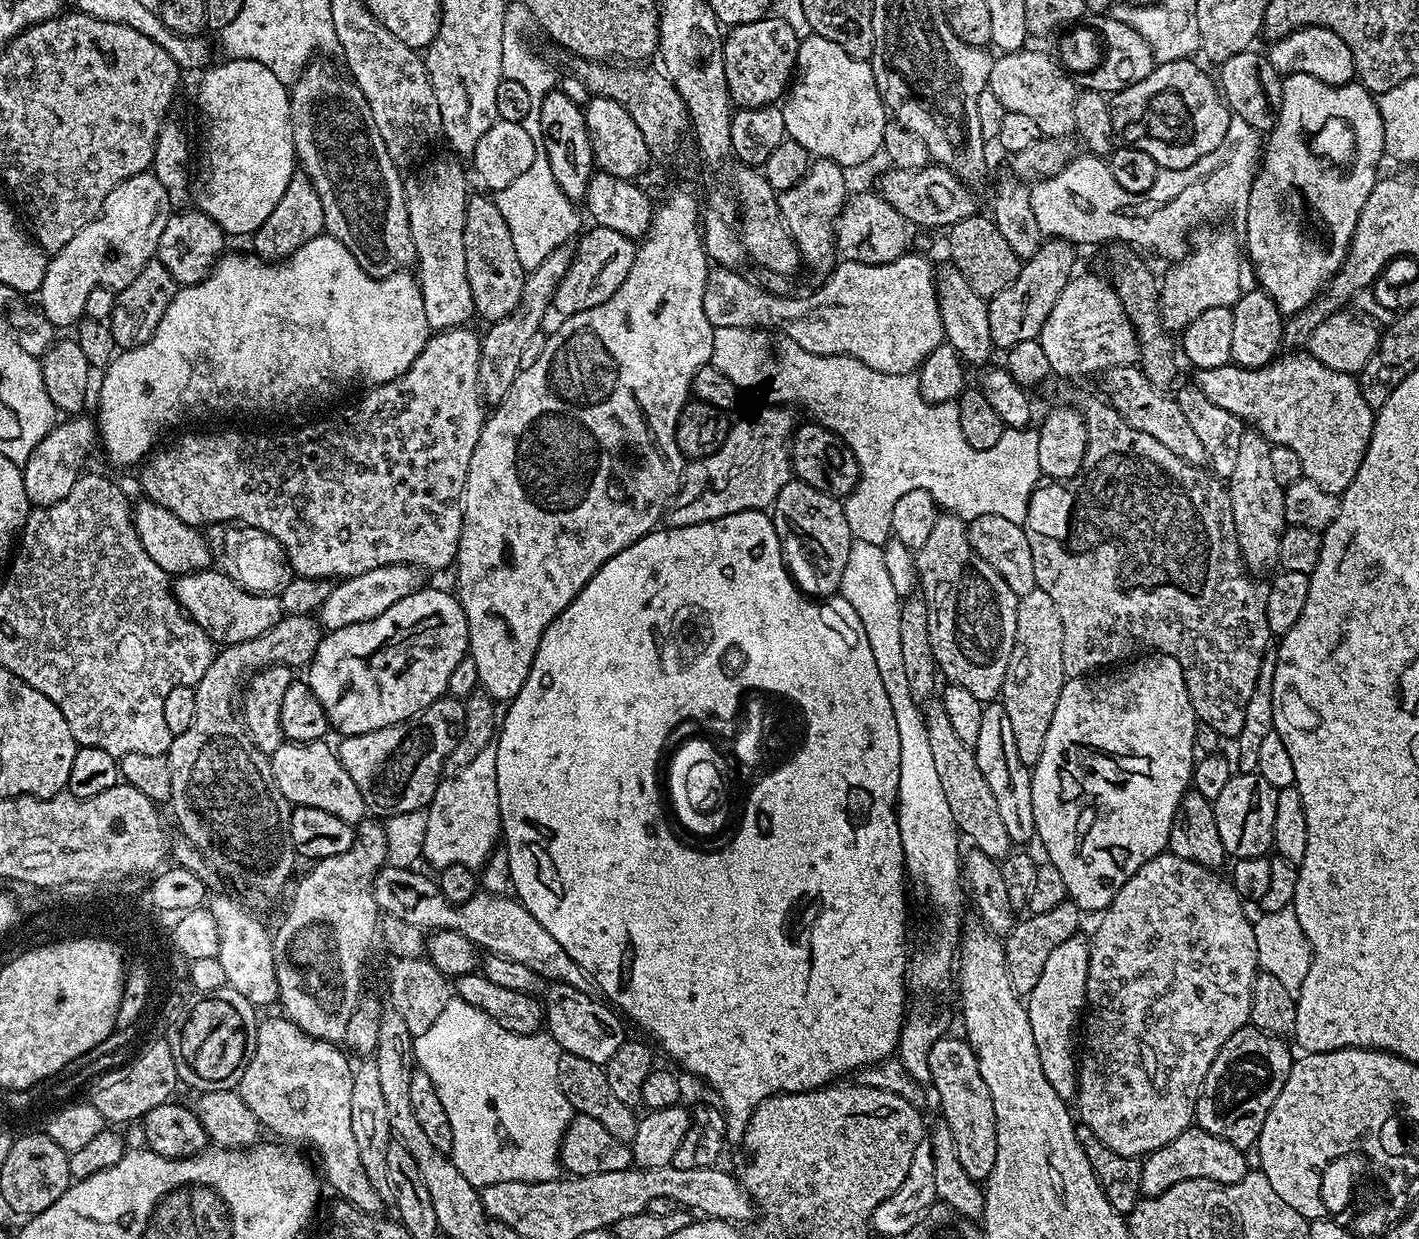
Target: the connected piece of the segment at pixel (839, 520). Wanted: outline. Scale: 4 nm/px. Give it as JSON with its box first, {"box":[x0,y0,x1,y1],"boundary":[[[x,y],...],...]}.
{"box":[770,478,853,598],"boundary":[[[793,478],[778,490],[770,515],[780,539],[784,565],[796,581],[797,588],[809,598],[835,597],[840,590],[842,570],[846,570],[846,558],[850,558],[853,542],[843,503],[837,497],[814,490],[814,486]]]}

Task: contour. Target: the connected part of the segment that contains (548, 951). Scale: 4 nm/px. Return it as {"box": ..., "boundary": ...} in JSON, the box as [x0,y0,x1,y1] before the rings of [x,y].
{"box":[372,866,593,992],"boundary":[[[385,866],[374,878],[372,897],[385,917],[401,919],[423,930],[449,928],[470,938],[477,949],[485,953],[505,956],[507,960],[530,966],[530,970],[543,976],[545,981],[569,984],[583,992],[593,991],[592,977],[586,975],[582,966],[578,966],[578,962],[574,962],[566,950],[562,950],[562,945],[547,932],[546,926],[542,926],[542,922],[538,922],[538,918],[534,918],[534,914],[530,914],[530,910],[526,910],[519,900],[508,894],[477,890],[464,904],[451,904],[432,876],[423,876],[416,871],[415,867]]]}

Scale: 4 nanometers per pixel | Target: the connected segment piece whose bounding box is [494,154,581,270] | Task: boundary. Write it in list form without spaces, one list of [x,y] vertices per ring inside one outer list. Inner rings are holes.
[[[542,154],[536,155],[524,174],[519,174],[505,189],[497,191],[494,199],[498,210],[502,212],[502,218],[506,218],[506,226],[510,226],[514,251],[518,253],[526,270],[542,266],[542,262],[546,262],[546,258],[550,258],[554,250],[565,247],[569,243],[568,239],[581,231],[577,205],[566,198],[566,194],[562,194],[562,186],[554,182],[550,162]]]

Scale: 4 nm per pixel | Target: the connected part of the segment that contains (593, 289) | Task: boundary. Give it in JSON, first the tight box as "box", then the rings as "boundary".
{"box":[552,226,637,317],"boundary":[[[595,226],[589,227],[589,229],[588,233],[585,231],[579,237],[580,245],[575,245],[570,266],[566,270],[562,282],[558,282],[558,290],[552,299],[552,308],[560,311],[561,317],[573,316],[582,310],[594,310],[594,306],[602,306],[602,302],[609,300],[614,294],[614,290],[618,290],[618,286],[622,286],[622,282],[626,282],[626,274],[630,274],[630,266],[634,266],[637,245],[630,238],[618,234],[618,230],[606,230]]]}

